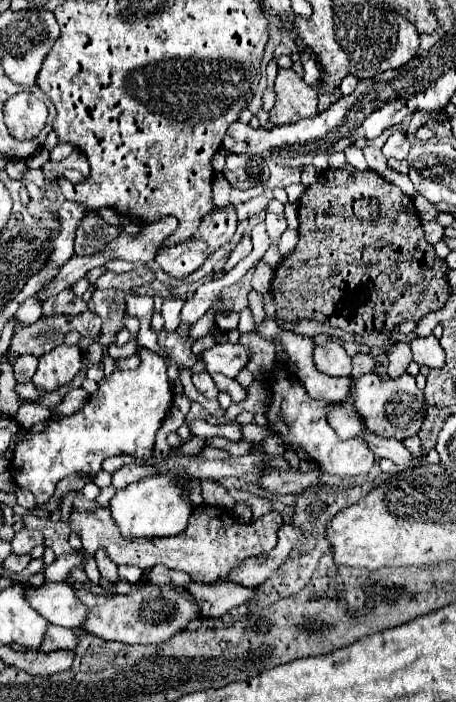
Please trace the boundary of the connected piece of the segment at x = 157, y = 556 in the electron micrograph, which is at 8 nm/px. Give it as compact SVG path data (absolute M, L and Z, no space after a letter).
M197 506L189 518L187 530L183 530L177 536L167 538L151 538L151 540L127 540L125 536L119 536L119 528L111 522L111 512L105 508L97 508L93 512L85 510L73 510L69 526L71 530L79 532L83 548L91 554L95 554L99 548L105 548L109 558L115 564L131 564L139 566L143 572L149 572L157 564L165 564L171 570L181 570L189 574L193 582L199 584L211 584L217 578L225 576L229 570L233 570L237 564L241 564L249 556L259 556L263 552L269 552L277 544L277 530L281 528L283 520L279 512L269 512L257 522L251 520L247 524L237 522L229 510L225 508L213 508L213 506Z

